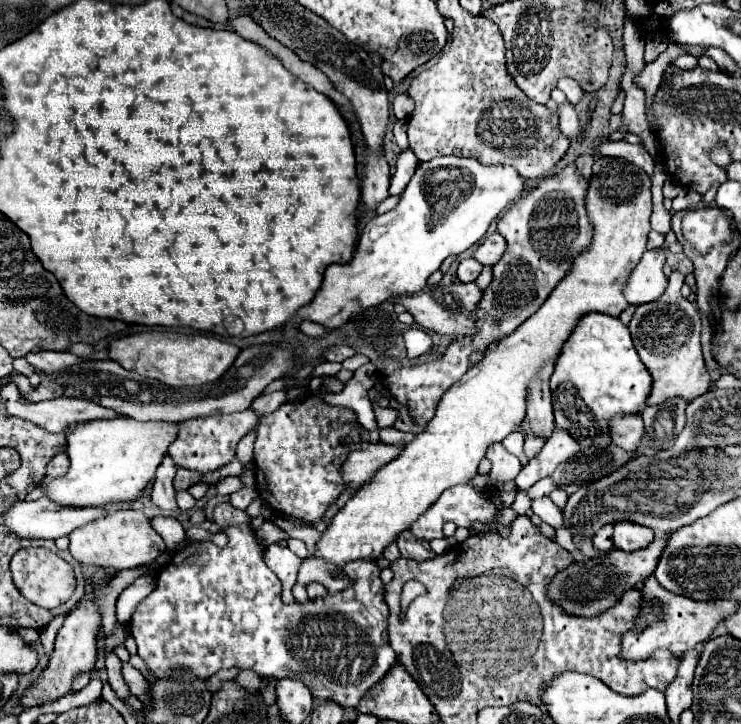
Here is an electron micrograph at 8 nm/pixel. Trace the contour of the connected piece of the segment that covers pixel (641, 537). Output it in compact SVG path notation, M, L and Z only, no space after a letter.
M621 520L621 522L613 524L613 528L615 528L613 542L615 542L615 546L619 550L625 550L625 552L633 552L633 550L645 548L655 538L655 534L651 532L651 528L633 524L629 520Z

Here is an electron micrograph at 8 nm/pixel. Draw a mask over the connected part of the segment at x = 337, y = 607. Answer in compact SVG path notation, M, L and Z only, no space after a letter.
M231 526L223 532L229 536L225 548L213 542L197 542L177 552L171 564L161 570L157 588L135 608L129 628L137 642L139 656L157 678L171 678L175 672L189 670L197 678L207 680L221 668L253 670L261 678L301 680L311 690L313 698L333 700L343 708L355 708L363 694L397 662L387 640L389 608L383 598L381 568L377 562L355 560L343 564L343 572L351 580L351 586L337 594L327 594L325 600L317 598L305 604L283 604L279 578L263 562L263 548L251 526Z

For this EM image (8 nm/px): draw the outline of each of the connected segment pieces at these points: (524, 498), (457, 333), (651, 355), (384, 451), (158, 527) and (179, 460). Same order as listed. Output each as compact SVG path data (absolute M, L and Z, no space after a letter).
M519 490L517 492L517 500L513 502L513 512L517 514L517 516L523 516L527 510L529 510L529 506L531 506L531 500L529 500L529 496L523 492L523 490Z
M471 282L471 284L463 284L461 306L443 306L433 298L431 292L403 296L403 298L397 298L397 302L403 304L413 314L415 322L421 328L457 340L457 338L477 334L475 316L471 312L475 312L481 296L483 296L483 290L477 288L475 282Z
M675 270L669 276L667 292L659 300L637 306L629 330L639 358L653 378L645 404L663 404L671 398L691 402L711 388L711 378L701 354L701 318L697 308L681 296L681 288L675 286Z
M359 442L351 446L351 454L343 464L343 476L351 490L361 486L365 480L371 480L375 470L385 466L387 462L395 460L401 454L401 446L387 446L387 444L367 444Z
M153 518L151 525L160 536L165 538L165 542L169 544L169 550L183 546L185 530L175 518Z
M243 410L231 416L223 414L211 414L203 418L191 418L179 424L179 436L171 444L169 454L175 454L175 466L177 468L189 468L199 474L207 474L213 470L223 468L235 458L235 450L239 440L253 428L257 426L259 418L255 416L253 410Z

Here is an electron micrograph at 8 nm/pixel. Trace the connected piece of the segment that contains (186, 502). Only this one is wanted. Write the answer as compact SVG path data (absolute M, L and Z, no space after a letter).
M181 490L177 492L176 496L178 498L178 506L183 512L190 511L196 504L196 500L187 490Z

